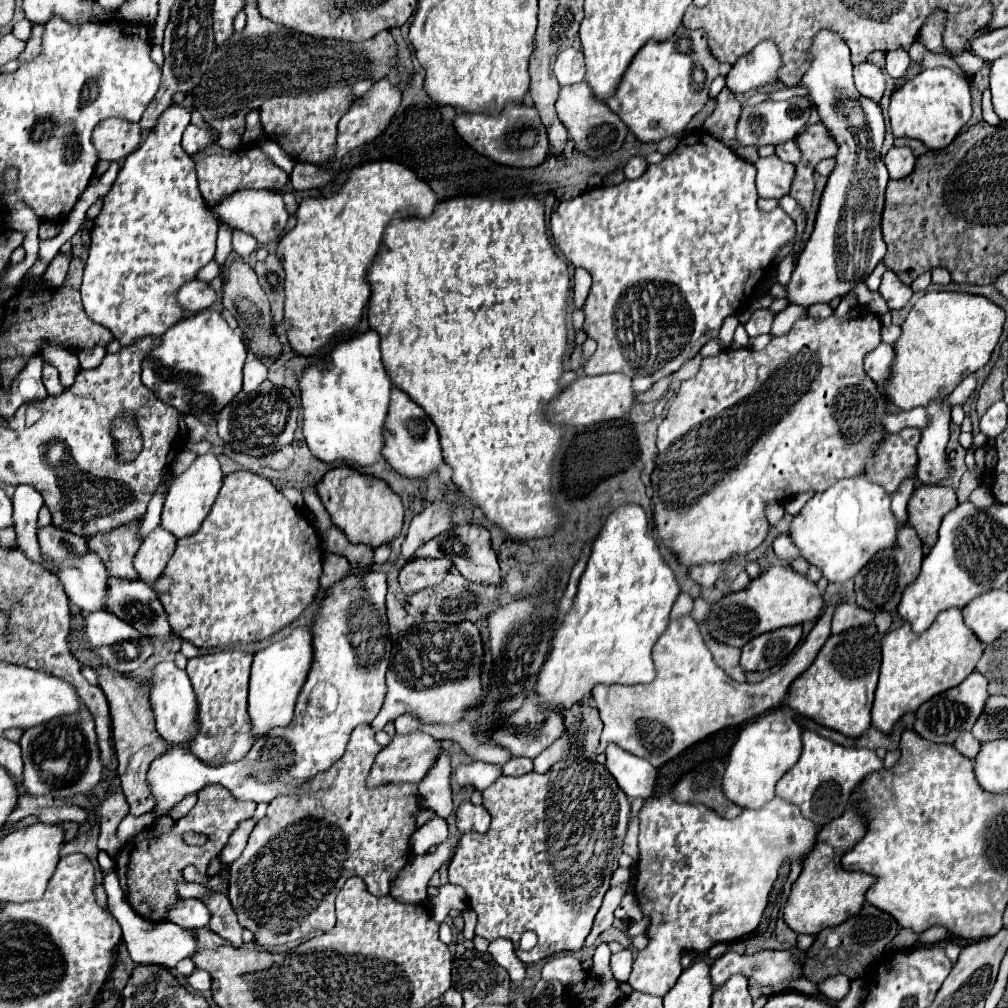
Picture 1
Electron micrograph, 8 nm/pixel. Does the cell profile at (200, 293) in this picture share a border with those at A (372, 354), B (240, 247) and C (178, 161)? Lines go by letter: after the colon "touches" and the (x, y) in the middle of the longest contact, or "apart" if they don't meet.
A: apart
B: apart
C: touches (176, 294)

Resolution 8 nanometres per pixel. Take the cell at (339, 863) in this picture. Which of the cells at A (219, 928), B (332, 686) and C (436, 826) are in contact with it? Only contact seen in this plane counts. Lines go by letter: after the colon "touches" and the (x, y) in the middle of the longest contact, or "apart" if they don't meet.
A: touches (234, 912)
B: touches (325, 769)
C: touches (409, 841)

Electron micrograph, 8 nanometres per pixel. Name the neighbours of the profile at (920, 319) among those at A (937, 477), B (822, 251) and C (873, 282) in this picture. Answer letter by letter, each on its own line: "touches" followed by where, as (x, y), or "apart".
A: touches (934, 399)
B: apart
C: apart

